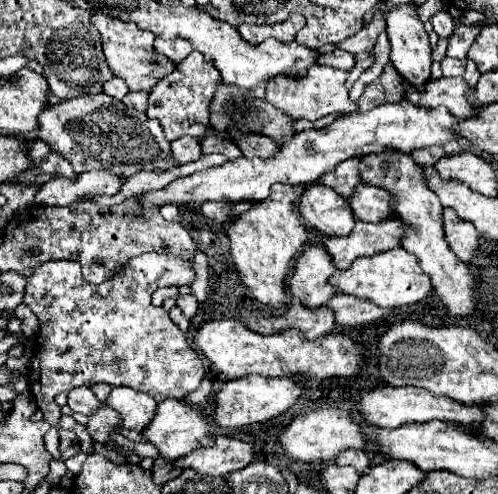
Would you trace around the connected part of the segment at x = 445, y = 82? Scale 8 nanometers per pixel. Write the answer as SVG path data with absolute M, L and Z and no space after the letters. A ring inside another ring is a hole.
M439 78L431 80L425 88L425 92L417 92L415 88L409 88L407 82L403 82L405 94L413 104L421 106L447 106L449 112L457 120L473 118L479 114L479 106L467 102L467 94L473 90L463 78Z

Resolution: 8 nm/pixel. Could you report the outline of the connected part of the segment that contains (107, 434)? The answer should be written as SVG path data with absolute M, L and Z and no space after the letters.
M99 408L93 416L89 416L89 422L87 422L87 432L91 434L91 438L97 442L97 444L113 444L117 452L121 452L121 456L129 456L131 450L115 444L115 440L111 438L111 434L117 430L117 424L119 424L119 416L117 416L117 410L113 408Z

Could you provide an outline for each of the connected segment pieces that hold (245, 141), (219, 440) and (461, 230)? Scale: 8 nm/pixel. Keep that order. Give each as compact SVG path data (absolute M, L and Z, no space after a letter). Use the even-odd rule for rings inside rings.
M249 134L249 136L241 136L241 140L237 142L237 146L241 148L243 156L247 158L269 158L269 156L275 156L279 152L279 146L271 140L271 138L265 138L261 134Z
M217 436L215 446L193 450L189 456L179 458L175 464L183 468L193 468L201 474L227 476L249 466L255 458L255 448L247 442Z
M451 208L443 210L443 222L451 250L457 254L459 260L471 262L479 250L479 234L473 228L473 224L459 220Z

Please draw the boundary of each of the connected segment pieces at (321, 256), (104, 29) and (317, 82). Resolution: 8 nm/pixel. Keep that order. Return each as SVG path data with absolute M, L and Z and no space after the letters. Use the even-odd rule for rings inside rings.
M307 246L297 260L293 276L289 278L291 296L299 298L307 308L323 306L329 296L339 294L329 284L335 270L337 268L333 266L329 252L325 252L325 246Z
M95 12L91 22L101 32L103 52L105 52L105 58L107 58L107 64L109 64L111 72L115 76L123 78L127 82L129 90L149 92L159 80L163 80L165 76L169 76L175 70L177 64L173 64L169 58L165 58L165 56L161 56L153 50L155 36L149 30L143 30L133 22L121 22L121 20L111 18L103 12Z
M314 65L309 68L309 72L305 72L305 76L275 76L273 80L267 82L267 92L265 92L265 100L271 102L273 106L281 108L283 112L287 112L293 120L305 118L305 120L319 120L327 114L351 114L357 112L357 104L349 100L349 90L345 88L345 80L347 80L346 71L331 68L329 66Z

